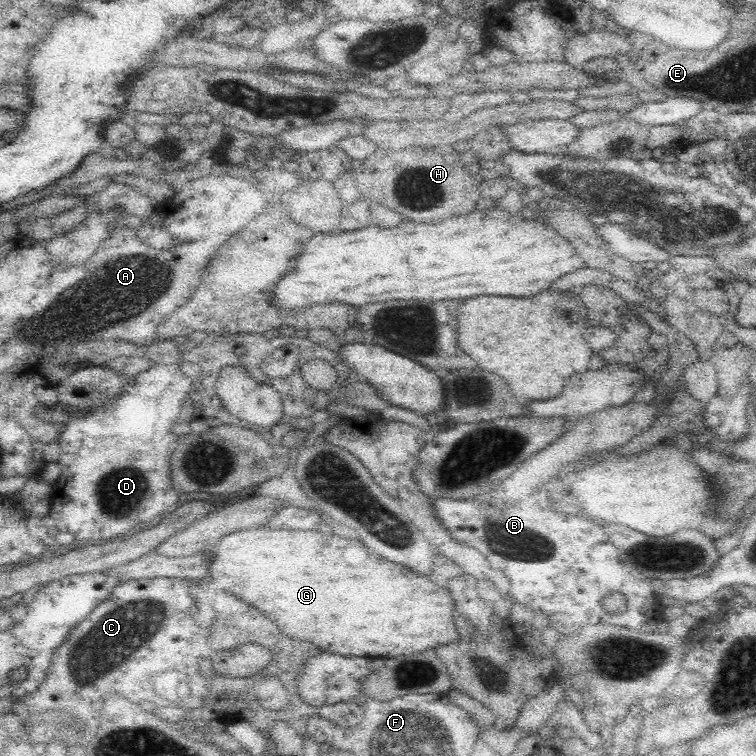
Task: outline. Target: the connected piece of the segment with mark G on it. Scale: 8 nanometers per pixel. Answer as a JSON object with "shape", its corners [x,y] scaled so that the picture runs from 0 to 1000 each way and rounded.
{"shape":[[[352,696],[317,701],[288,714],[291,754],[310,749],[310,786],[354,815],[376,841],[415,849],[452,868],[534,868],[598,849],[606,836],[598,823],[601,796],[590,778],[529,746],[511,743],[474,714],[429,709],[418,701],[357,701]]]}

